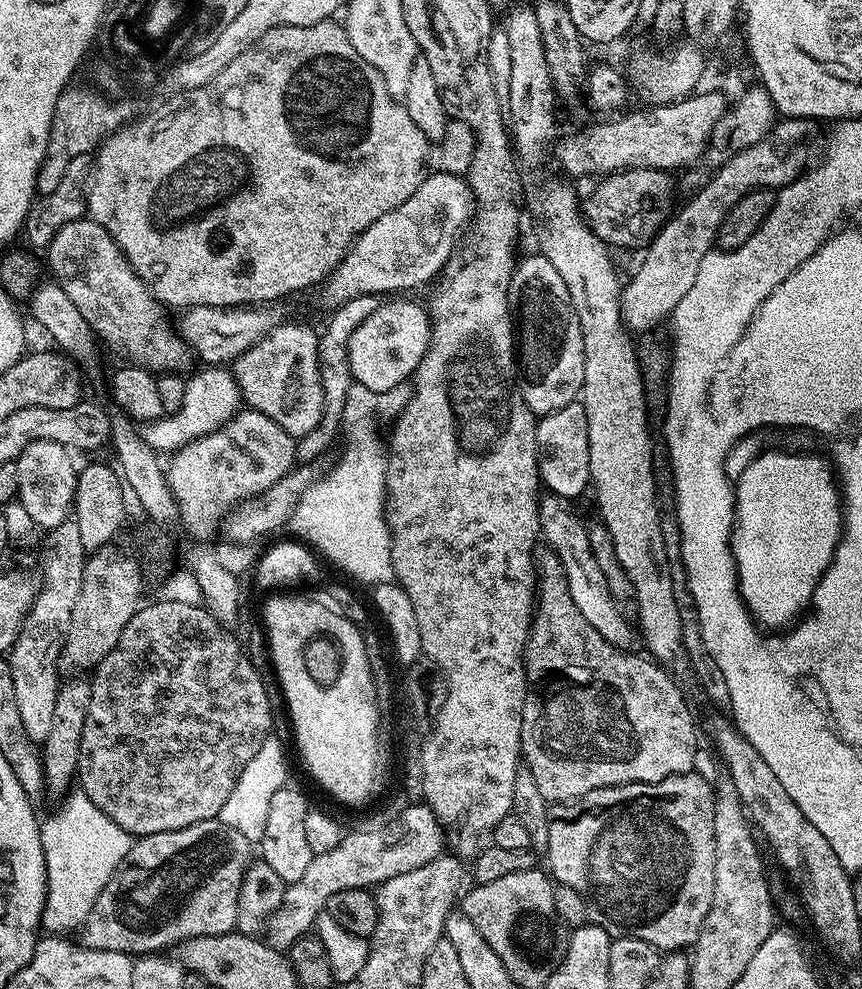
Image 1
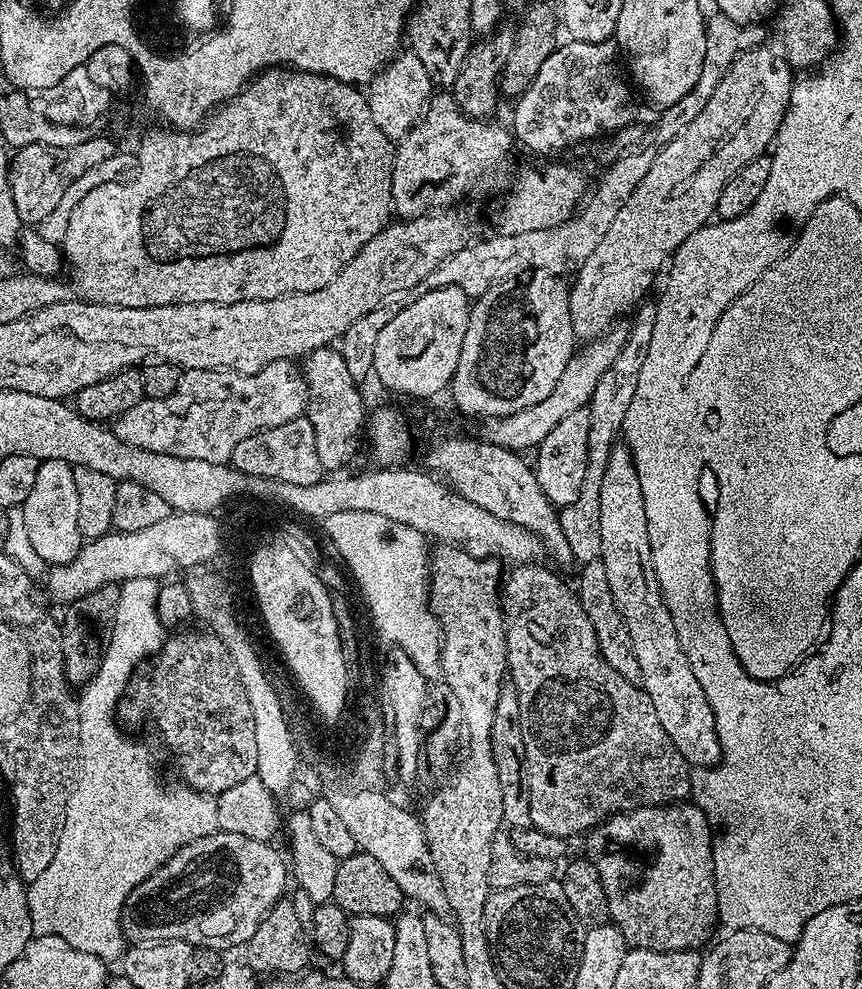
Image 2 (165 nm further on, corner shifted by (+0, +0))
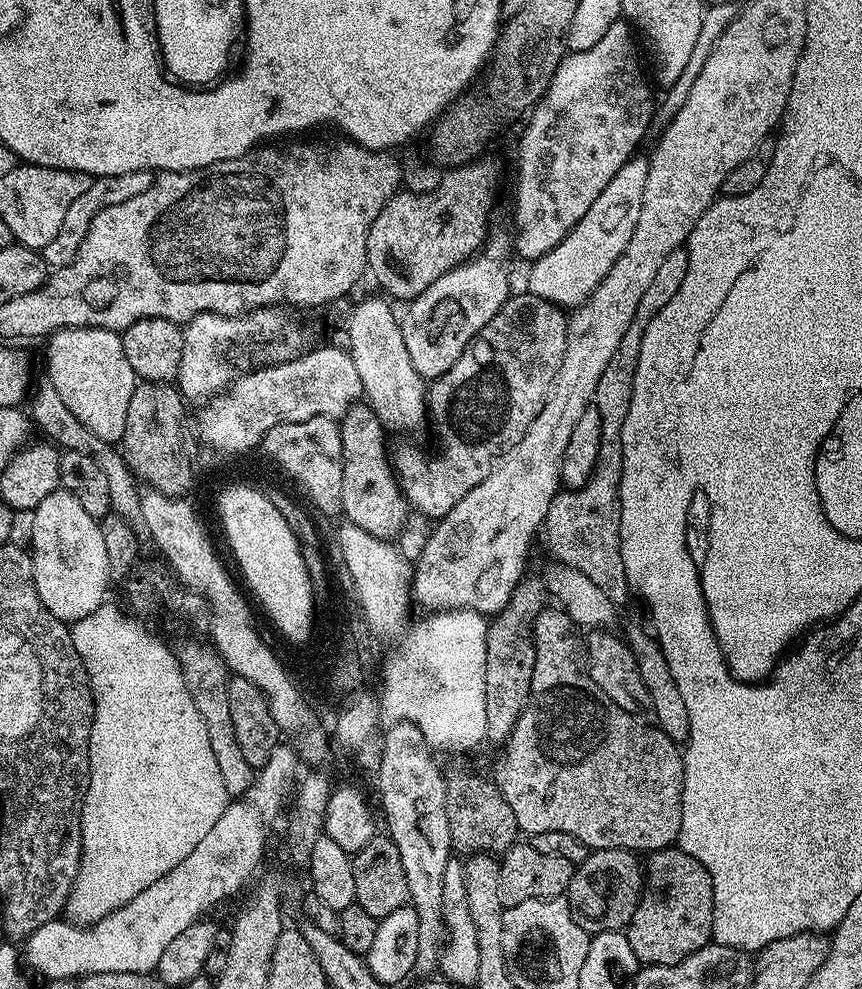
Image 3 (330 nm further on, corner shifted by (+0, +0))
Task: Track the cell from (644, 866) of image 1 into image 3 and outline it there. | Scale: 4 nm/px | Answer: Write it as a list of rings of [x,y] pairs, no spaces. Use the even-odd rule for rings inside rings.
[[[669,846],[661,848],[649,855],[646,860],[646,891],[639,901],[639,907],[634,910],[633,918],[626,927],[626,935],[634,954],[640,959],[641,965],[649,964],[676,964],[679,960],[685,960],[690,954],[694,954],[699,948],[706,947],[712,940],[712,911],[714,910],[714,890],[712,889],[712,879],[710,874],[695,860],[693,856],[688,856],[680,851],[679,847]]]

